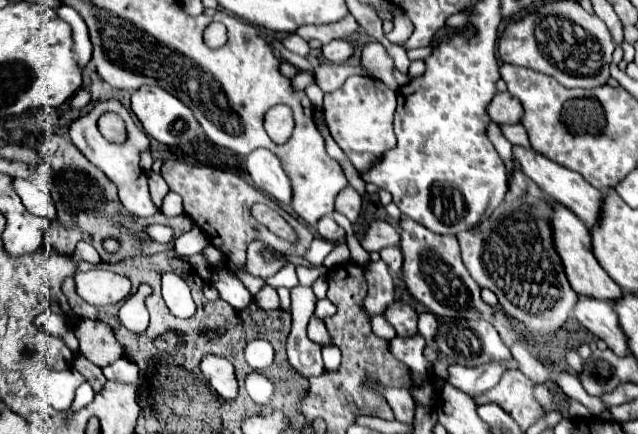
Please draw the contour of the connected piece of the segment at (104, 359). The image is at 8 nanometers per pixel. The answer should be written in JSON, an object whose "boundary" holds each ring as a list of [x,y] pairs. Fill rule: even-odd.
{"boundary":[[[80,320],[74,330],[80,342],[80,354],[84,354],[96,366],[104,368],[122,358],[122,346],[114,338],[108,324],[98,320]]]}

